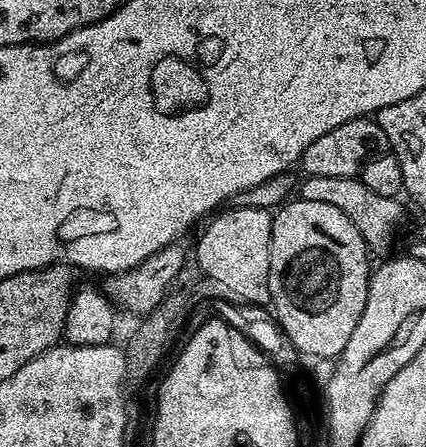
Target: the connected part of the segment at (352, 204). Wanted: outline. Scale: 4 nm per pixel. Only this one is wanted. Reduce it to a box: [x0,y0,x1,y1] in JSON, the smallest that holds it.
[296,175,402,254]

